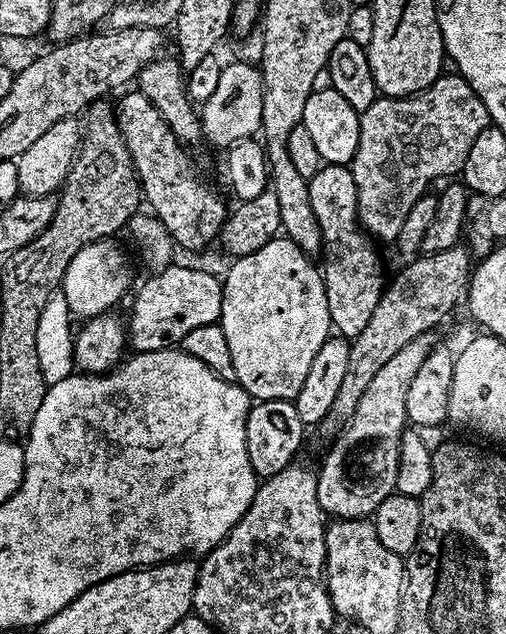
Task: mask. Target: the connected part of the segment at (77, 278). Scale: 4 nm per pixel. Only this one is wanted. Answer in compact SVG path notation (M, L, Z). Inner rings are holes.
M112 238L95 240L93 244L80 248L78 254L74 254L70 266L66 266L62 291L68 303L68 310L73 317L91 318L111 313L115 309L112 307L124 295L125 297L129 295L133 287L132 268L128 265L127 254L115 244L116 242ZM128 287L130 287L129 292Z

